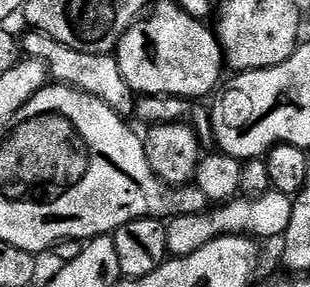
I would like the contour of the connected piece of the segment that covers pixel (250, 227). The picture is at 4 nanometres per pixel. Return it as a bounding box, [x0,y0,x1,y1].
[167,192,293,258]

